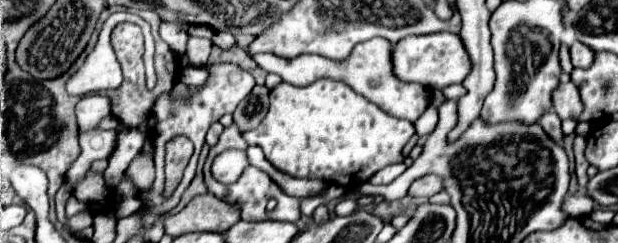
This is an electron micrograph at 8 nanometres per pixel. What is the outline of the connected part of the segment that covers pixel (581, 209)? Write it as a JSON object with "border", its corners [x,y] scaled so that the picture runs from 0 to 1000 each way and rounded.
{"border":[[[934,798],[934,807],[917,807],[914,815],[914,848],[911,848],[911,872],[917,889],[927,889],[927,897],[937,897],[937,889],[950,889],[956,881],[960,864],[960,823],[943,807],[943,798]]]}

